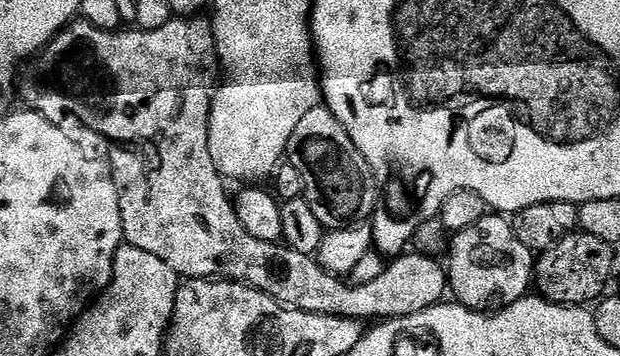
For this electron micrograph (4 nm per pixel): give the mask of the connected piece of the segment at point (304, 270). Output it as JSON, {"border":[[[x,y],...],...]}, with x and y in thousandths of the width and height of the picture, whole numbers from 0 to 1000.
{"border":[[[284,45],[276,53],[273,67],[266,67],[266,79],[253,79],[252,84],[226,84],[223,79],[198,79],[194,84],[174,79],[165,84],[142,62],[123,56],[102,76],[95,87],[95,98],[73,138],[63,143],[53,183],[56,188],[45,202],[44,222],[39,230],[35,222],[27,242],[29,272],[32,278],[37,272],[35,295],[56,309],[66,326],[73,326],[73,337],[79,337],[94,354],[102,354],[106,346],[106,331],[116,320],[118,329],[129,331],[150,374],[161,376],[163,385],[174,388],[179,396],[179,444],[176,441],[179,503],[185,508],[189,551],[195,573],[198,666],[203,688],[227,697],[227,708],[240,708],[240,719],[253,719],[253,730],[266,730],[266,742],[273,742],[273,753],[279,753],[279,764],[287,770],[290,784],[345,781],[369,792],[390,792],[395,803],[406,803],[410,815],[427,820],[435,837],[447,843],[455,860],[463,860],[469,871],[490,871],[500,882],[523,882],[524,888],[574,899],[594,899],[592,893],[605,893],[603,899],[663,899],[671,888],[687,885],[697,862],[716,846],[718,831],[715,831],[715,823],[719,829],[724,815],[724,770],[716,739],[713,747],[708,739],[711,733],[703,730],[700,722],[689,722],[685,713],[674,708],[652,711],[632,733],[637,736],[632,747],[629,739],[619,753],[615,775],[608,775],[608,787],[576,803],[555,787],[545,770],[524,764],[524,753],[518,753],[503,716],[487,713],[450,680],[415,674],[415,663],[402,663],[402,652],[395,652],[395,629],[389,629],[389,618],[382,607],[374,548],[366,548],[366,534],[360,525],[363,503],[360,492],[350,483],[350,461],[344,461],[344,438],[337,438],[340,289],[347,281],[350,233],[356,219],[356,177],[353,149],[347,132],[347,87],[342,65],[335,53],[332,62],[327,45]]]}

